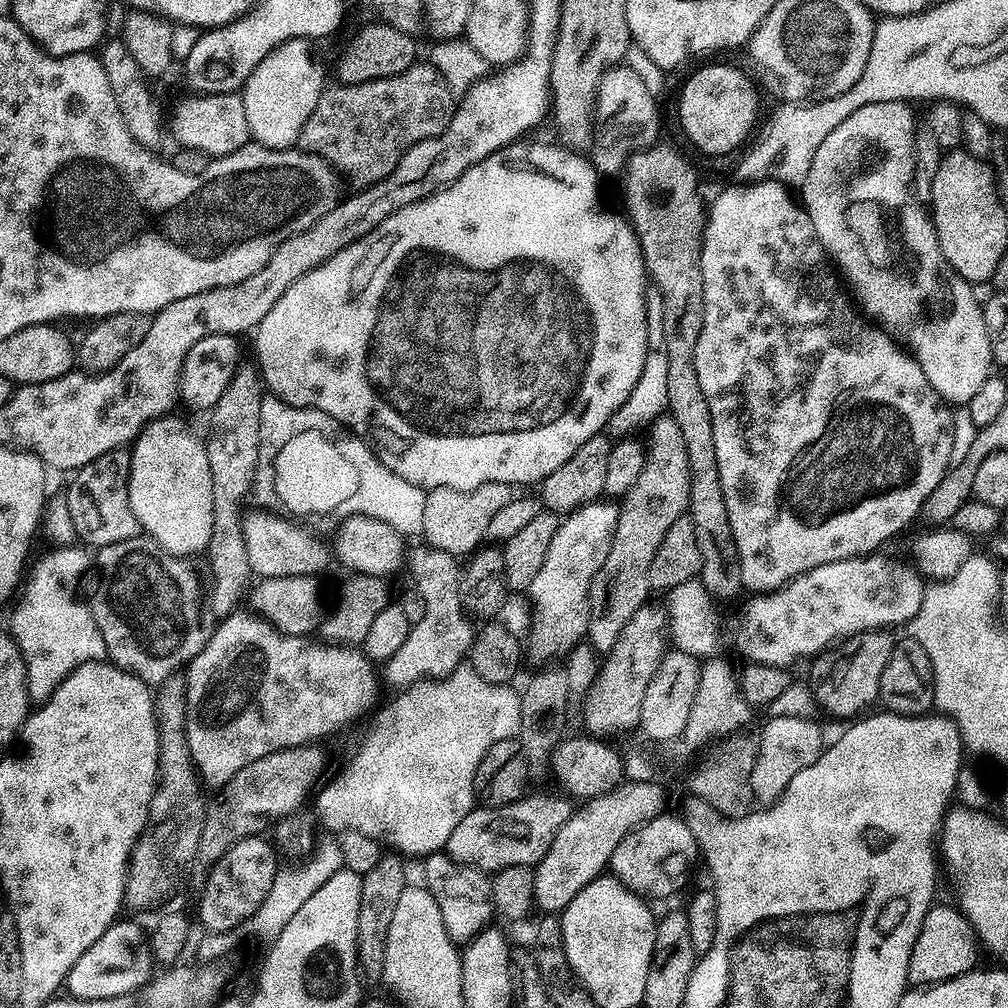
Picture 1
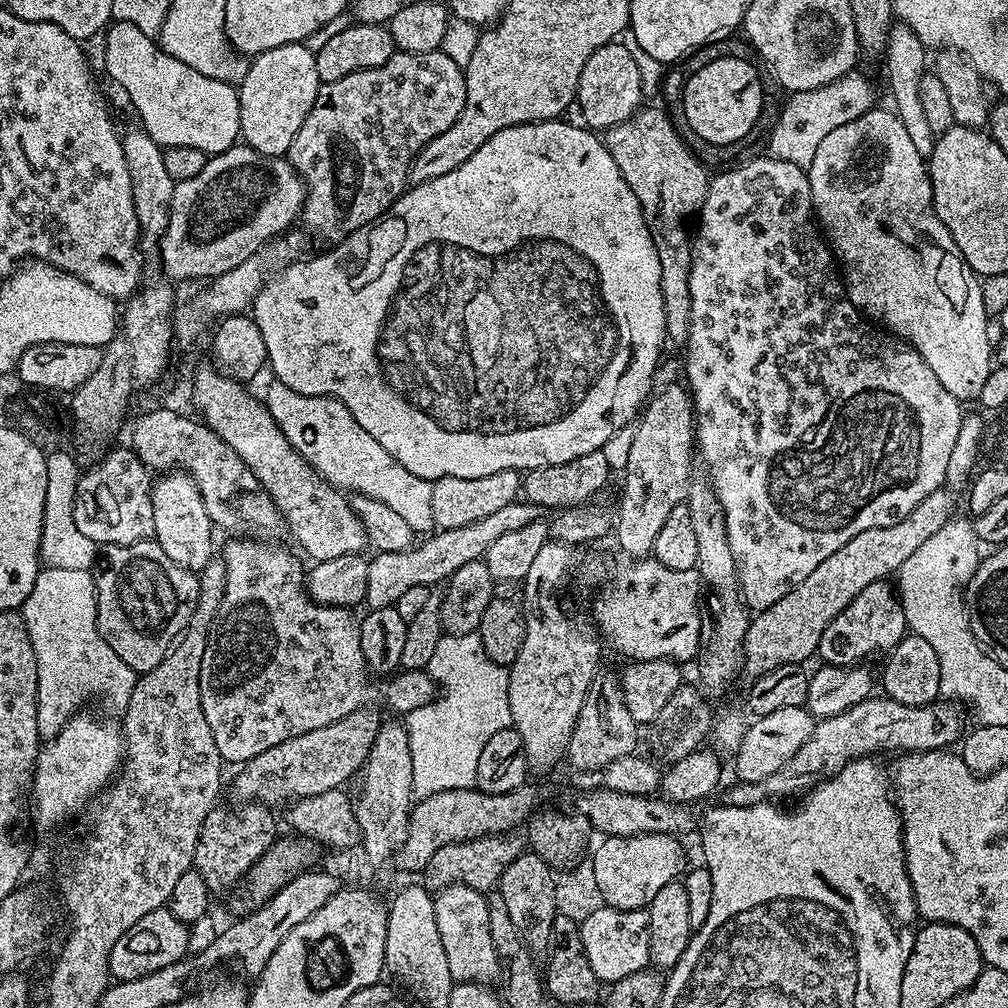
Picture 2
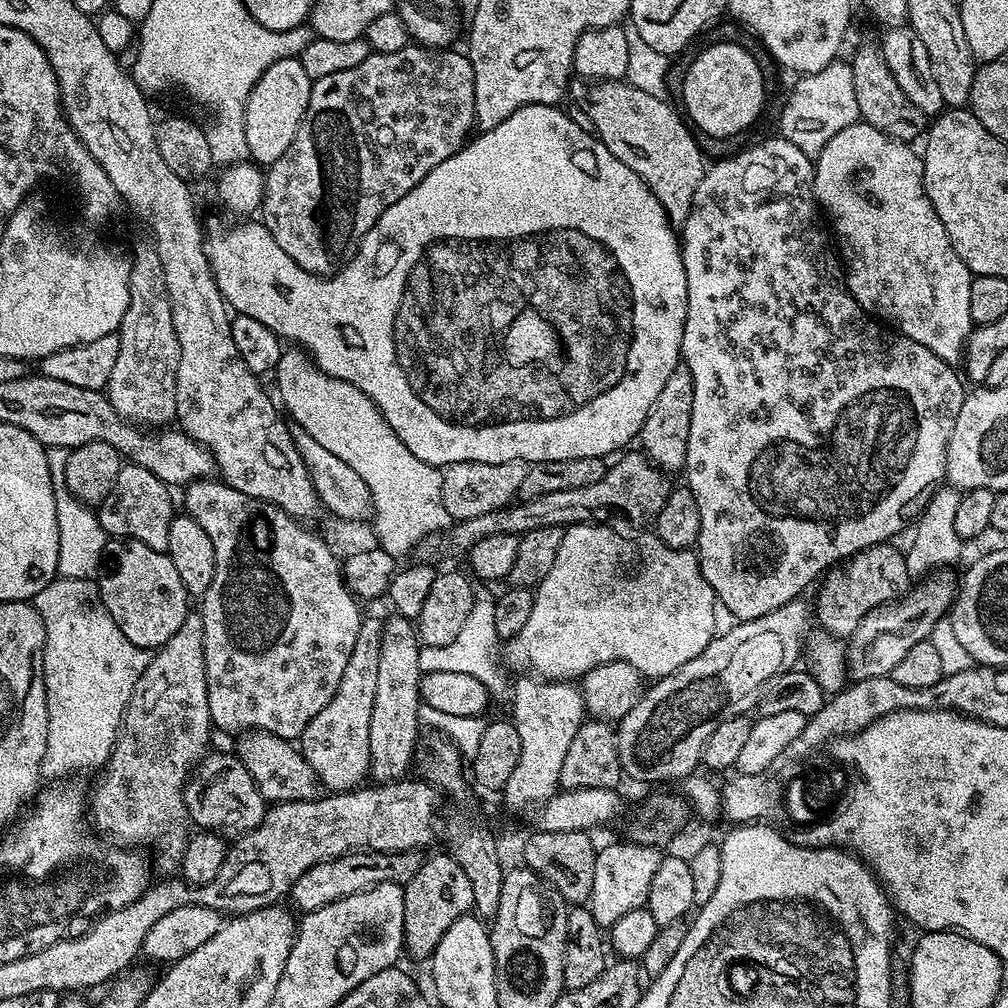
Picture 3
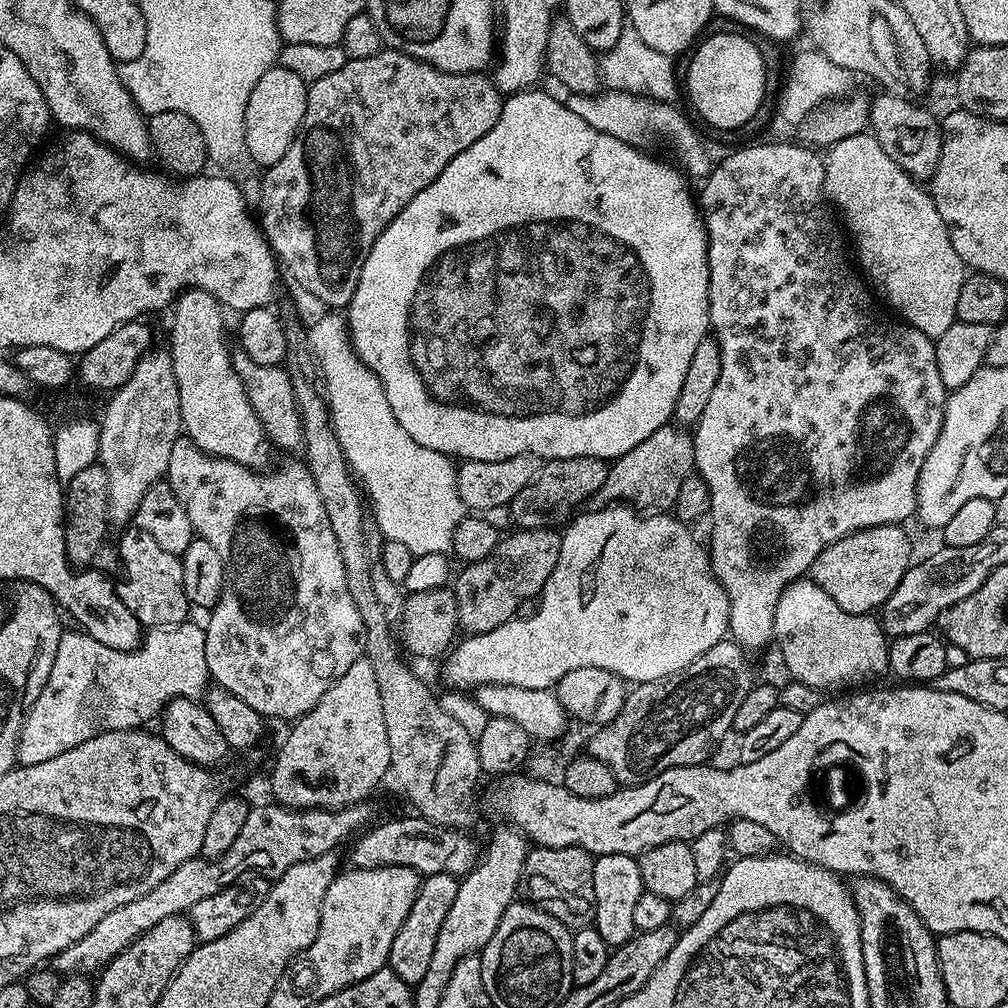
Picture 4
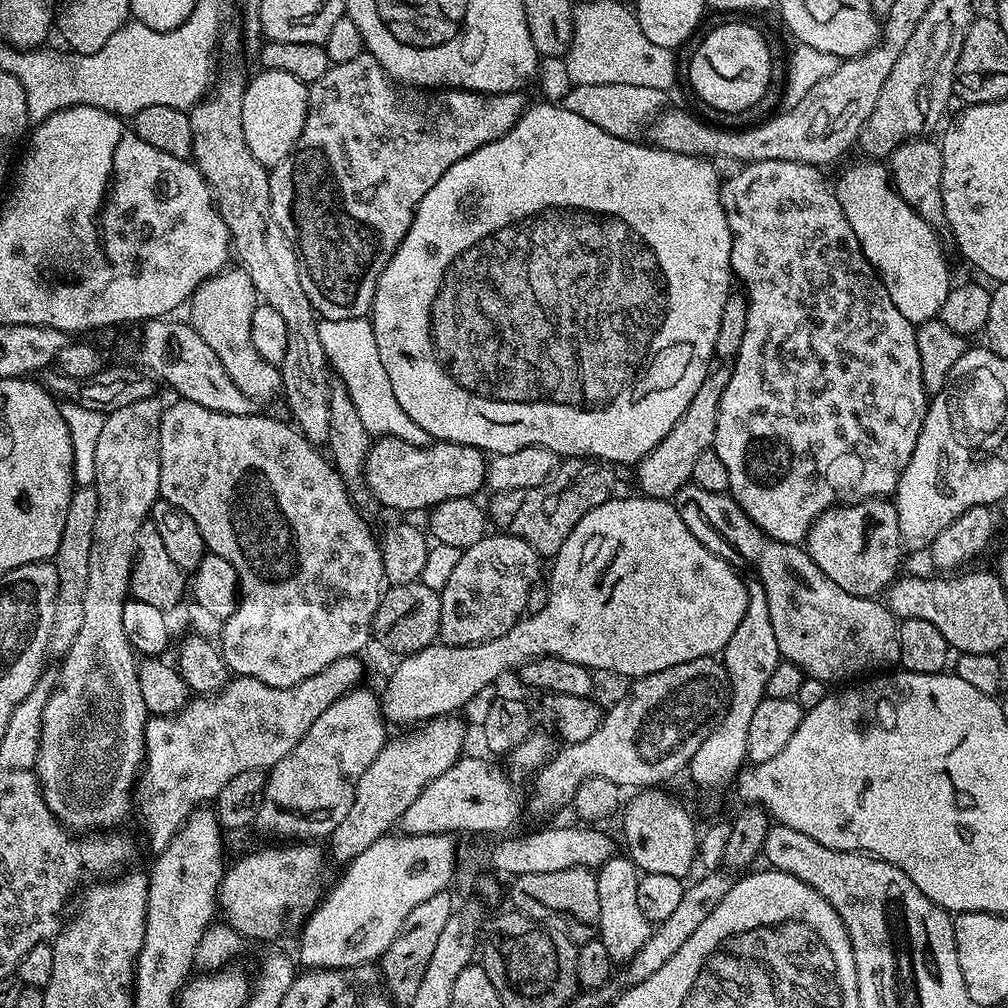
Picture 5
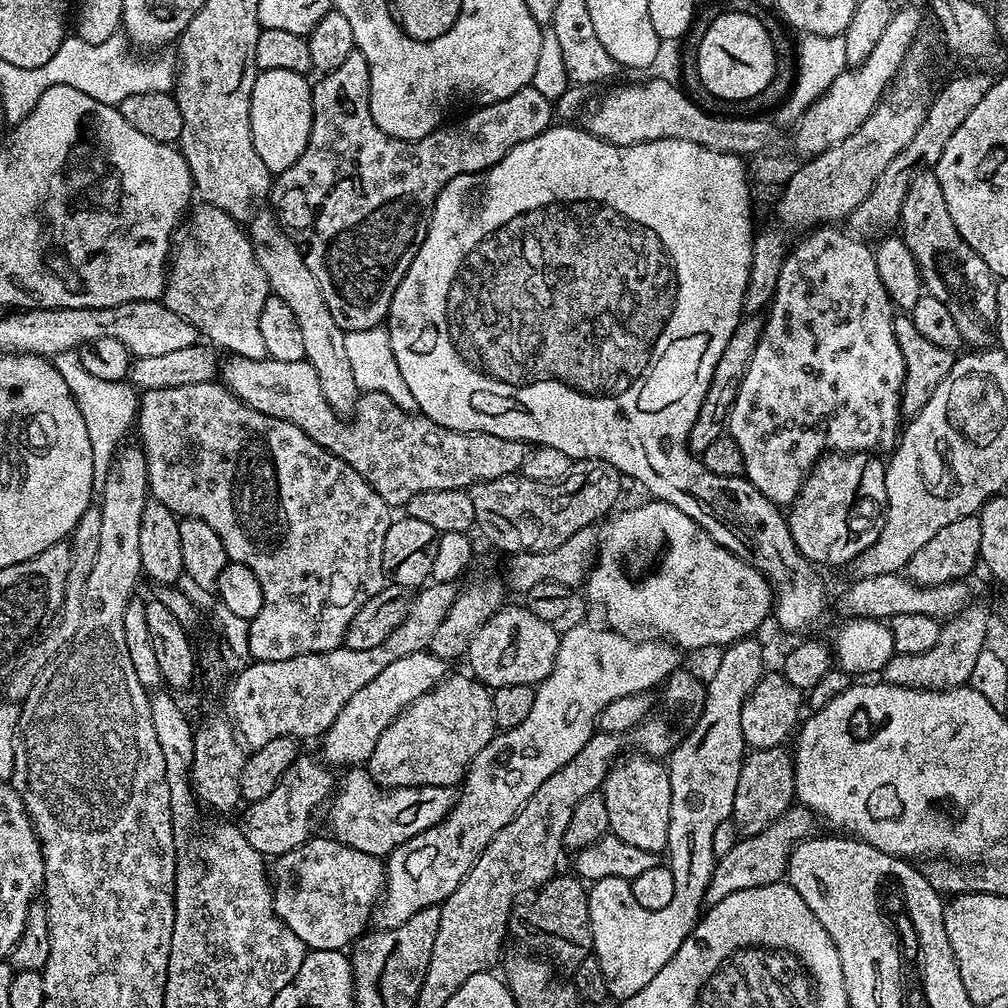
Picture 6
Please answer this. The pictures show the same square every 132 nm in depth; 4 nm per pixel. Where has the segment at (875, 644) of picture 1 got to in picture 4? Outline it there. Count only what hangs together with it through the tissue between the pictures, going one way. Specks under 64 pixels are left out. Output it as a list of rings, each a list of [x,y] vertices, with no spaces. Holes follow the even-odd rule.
[[[883,524],[852,532],[818,554],[812,564],[811,579],[850,614],[863,616],[883,609],[898,582],[902,582],[914,563],[912,544],[904,530],[899,524]]]

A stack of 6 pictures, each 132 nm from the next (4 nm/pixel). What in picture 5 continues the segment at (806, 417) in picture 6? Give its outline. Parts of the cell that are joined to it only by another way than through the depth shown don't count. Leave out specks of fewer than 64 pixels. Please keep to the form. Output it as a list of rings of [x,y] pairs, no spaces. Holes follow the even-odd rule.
[[[767,160],[766,162],[754,162],[746,164],[744,169],[739,171],[734,177],[725,179],[720,185],[720,201],[724,207],[724,213],[728,219],[730,234],[732,235],[732,249],[730,250],[730,266],[732,267],[733,277],[737,281],[740,280],[746,287],[746,295],[748,297],[748,318],[746,320],[746,334],[742,337],[742,346],[738,350],[738,354],[734,357],[734,363],[731,365],[732,377],[726,386],[726,390],[720,399],[720,413],[718,414],[718,426],[714,430],[714,442],[712,448],[718,454],[718,458],[722,458],[722,462],[726,465],[726,470],[730,474],[730,482],[728,483],[728,492],[732,499],[737,500],[740,509],[744,511],[750,519],[753,520],[761,530],[765,532],[772,540],[780,540],[783,544],[800,544],[807,541],[808,532],[812,528],[812,523],[827,510],[827,508],[835,508],[839,505],[857,500],[866,500],[869,498],[888,498],[895,493],[898,482],[902,478],[902,470],[906,470],[906,466],[910,462],[910,458],[914,454],[914,446],[918,442],[918,434],[922,434],[922,426],[924,419],[928,413],[928,405],[930,403],[930,394],[924,389],[922,382],[922,358],[918,358],[918,342],[916,341],[916,330],[913,324],[906,318],[902,318],[898,306],[894,306],[894,302],[890,302],[890,294],[886,294],[886,286],[876,275],[876,271],[870,266],[870,262],[862,254],[858,238],[854,234],[854,230],[850,230],[850,222],[846,222],[846,214],[842,214],[842,206],[838,202],[835,191],[831,187],[824,185],[824,176],[819,167],[815,164],[803,164],[802,162],[786,162],[785,160]]]

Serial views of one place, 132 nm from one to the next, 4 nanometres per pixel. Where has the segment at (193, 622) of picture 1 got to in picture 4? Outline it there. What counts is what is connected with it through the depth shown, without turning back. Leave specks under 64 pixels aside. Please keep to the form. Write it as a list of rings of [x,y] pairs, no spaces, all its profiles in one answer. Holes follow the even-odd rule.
[[[128,526],[121,532],[124,532],[120,536],[121,576],[115,586],[126,610],[130,610],[145,629],[185,623],[189,619],[190,601],[182,578],[181,557],[170,554],[170,550],[165,550],[146,530]]]

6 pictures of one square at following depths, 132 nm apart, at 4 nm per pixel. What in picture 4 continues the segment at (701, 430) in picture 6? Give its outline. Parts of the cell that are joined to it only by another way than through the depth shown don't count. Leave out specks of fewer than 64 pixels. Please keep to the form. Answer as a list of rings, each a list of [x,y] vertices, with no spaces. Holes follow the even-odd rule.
[[[665,426],[654,430],[646,442],[638,442],[634,450],[611,461],[606,482],[592,495],[593,509],[616,506],[623,502],[637,510],[668,510],[675,505],[678,490],[686,478],[693,475],[694,458],[693,433],[680,426]]]

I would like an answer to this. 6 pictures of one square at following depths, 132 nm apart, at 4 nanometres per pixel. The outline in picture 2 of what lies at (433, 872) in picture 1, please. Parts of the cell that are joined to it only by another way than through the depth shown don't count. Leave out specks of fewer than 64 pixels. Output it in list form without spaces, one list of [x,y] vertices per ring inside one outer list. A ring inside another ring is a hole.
[[[451,884],[439,889],[434,896],[434,918],[438,918],[438,934],[446,949],[446,962],[453,981],[462,984],[493,983],[500,975],[498,954],[490,942],[490,910],[488,896],[470,886]]]

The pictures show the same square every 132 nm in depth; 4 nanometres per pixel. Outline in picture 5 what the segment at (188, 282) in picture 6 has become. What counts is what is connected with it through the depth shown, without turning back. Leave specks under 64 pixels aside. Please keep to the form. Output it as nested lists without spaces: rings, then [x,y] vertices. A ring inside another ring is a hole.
[[[239,266],[225,267],[217,276],[202,281],[190,301],[192,329],[218,354],[226,374],[230,374],[234,384],[254,402],[268,400],[281,391],[279,367],[266,362],[266,358],[254,350],[254,338],[250,338],[250,318],[254,318],[257,303],[254,286]]]

